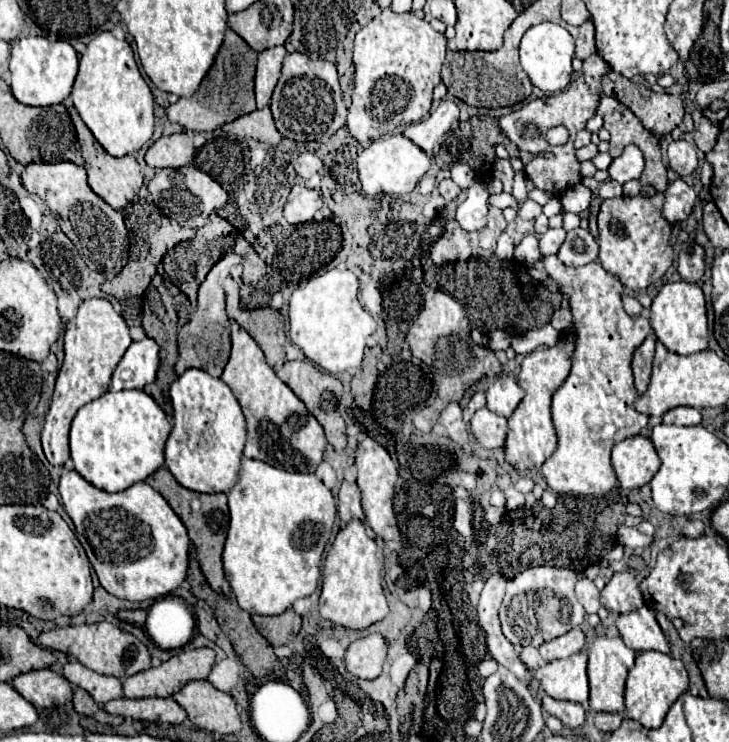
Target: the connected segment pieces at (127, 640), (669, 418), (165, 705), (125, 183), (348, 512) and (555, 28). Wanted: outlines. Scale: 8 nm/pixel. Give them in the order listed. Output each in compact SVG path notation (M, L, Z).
M97 622L97 624L83 624L83 626L65 626L53 628L49 632L41 632L39 644L49 650L61 650L65 654L75 656L81 664L95 670L97 674L107 674L115 678L127 678L137 672L149 668L149 652L147 646L129 632L119 630L111 622Z
M677 406L663 416L663 422L675 424L675 426L695 426L695 424L701 424L701 412L691 406Z
M169 696L169 698L117 698L105 704L109 714L147 720L147 722L167 722L167 724L181 724L187 718L187 712Z
M67 98L63 104L65 104L65 108L67 108L69 114L71 114L71 121L73 126L75 126L76 137L79 144L81 144L81 152L83 152L85 168L87 168L87 176L89 176L87 182L89 182L91 190L95 190L95 194L99 194L99 196L101 196L107 204L111 204L115 210L125 208L125 206L133 200L133 196L139 192L139 188L141 188L141 184L143 184L143 174L141 174L141 168L139 168L137 160L135 160L131 154L121 156L121 158L109 156L109 154L103 150L103 146L93 138L91 130L83 124L81 116L79 116L77 110L73 108L73 102Z
M343 480L341 490L339 490L339 502L337 502L337 510L339 510L339 518L343 522L349 522L353 518L365 520L365 514L361 510L361 496L359 496L359 488L355 484L349 484L347 480Z
M541 22L537 26L531 26L519 44L519 56L521 56L521 66L525 74L529 76L531 84L545 90L545 92L559 92L569 84L571 78L571 58L575 52L575 42L573 36L559 24L553 22Z

